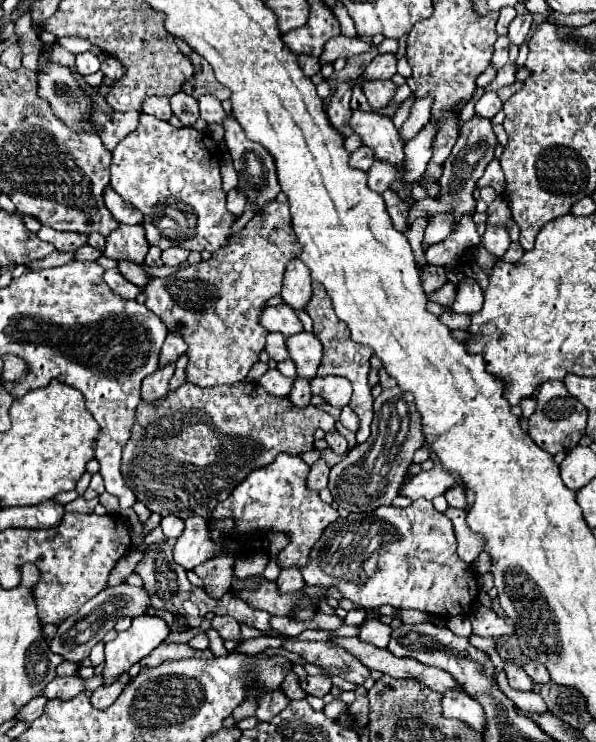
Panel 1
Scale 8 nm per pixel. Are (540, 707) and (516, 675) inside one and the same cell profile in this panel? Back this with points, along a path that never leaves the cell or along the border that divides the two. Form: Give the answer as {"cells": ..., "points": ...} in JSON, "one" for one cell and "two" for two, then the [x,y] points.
{"cells":"two","points":[[504,671],[507,675],[507,680],[509,680],[509,686],[511,686],[511,688],[519,690],[521,692],[530,692],[536,690]]}

